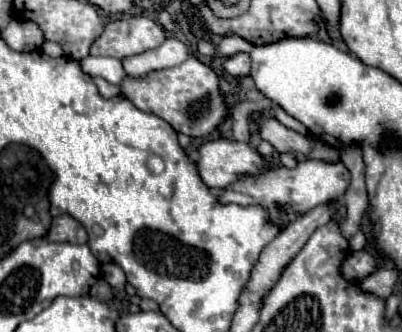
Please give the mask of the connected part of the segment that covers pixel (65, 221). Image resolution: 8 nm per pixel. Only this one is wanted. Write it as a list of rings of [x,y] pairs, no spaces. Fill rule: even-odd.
[[[59,215],[51,223],[47,239],[49,241],[67,241],[67,243],[87,243],[87,231],[73,217]]]

